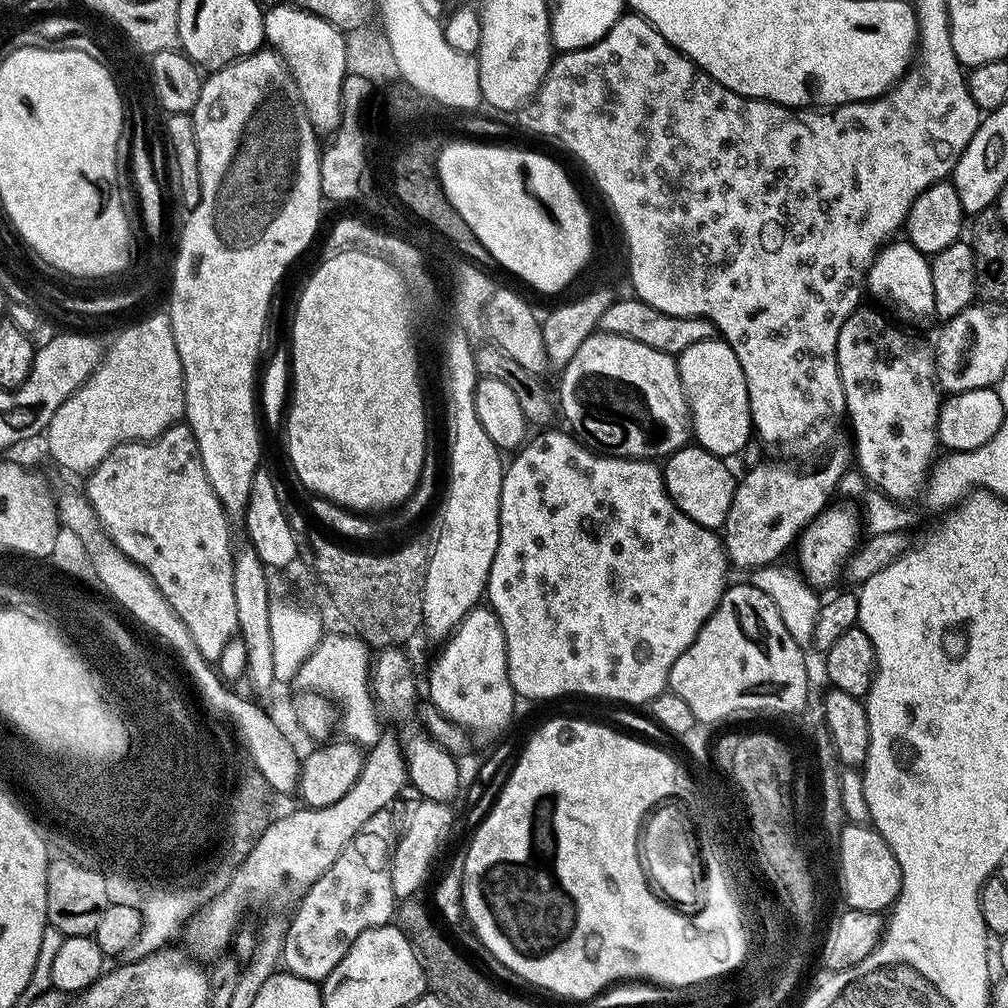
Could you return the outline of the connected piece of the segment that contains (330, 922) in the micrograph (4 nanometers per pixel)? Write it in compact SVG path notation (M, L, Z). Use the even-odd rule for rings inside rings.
M385 810L370 817L342 854L334 858L334 866L310 886L307 894L299 897L296 913L287 921L283 971L298 978L322 982L330 970L342 962L358 934L389 923L395 917L398 898L392 885L392 853L398 824L392 821L390 813Z

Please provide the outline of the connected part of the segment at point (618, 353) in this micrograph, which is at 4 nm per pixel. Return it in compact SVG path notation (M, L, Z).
M597 330L586 338L586 342L582 342L582 346L578 346L578 354L570 358L559 375L558 408L564 411L564 420L569 424L567 427L573 433L584 431L597 449L613 456L647 460L656 456L667 458L689 443L690 413L679 378L677 357L654 350L654 346L634 342L634 338L622 338L618 334Z

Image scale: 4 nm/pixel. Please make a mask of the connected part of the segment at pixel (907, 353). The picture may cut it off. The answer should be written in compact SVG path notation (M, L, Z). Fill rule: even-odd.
M861 306L855 312L850 314L850 318L846 318L846 322L842 322L842 330L838 334L838 350L836 351L836 361L838 362L838 370L842 378L842 386L844 387L844 407L846 409L847 419L852 419L852 428L856 431L856 448L854 447L854 460L858 465L860 463L860 472L868 479L869 485L875 486L892 500L897 502L911 501L911 496L919 497L922 489L927 481L929 471L937 459L938 441L936 438L936 423L938 422L938 414L942 403L942 389L936 382L936 353L933 345L928 344L920 336L915 336L912 332L903 332L900 328L895 328L886 317L880 312L875 312L872 308Z

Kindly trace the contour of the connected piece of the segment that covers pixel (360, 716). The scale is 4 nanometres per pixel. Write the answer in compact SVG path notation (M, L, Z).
M332 631L325 633L316 654L316 662L304 665L292 680L291 687L298 692L306 689L336 701L341 712L338 722L340 730L342 726L341 733L353 743L369 748L384 735L372 689L372 650L358 636L346 634Z

